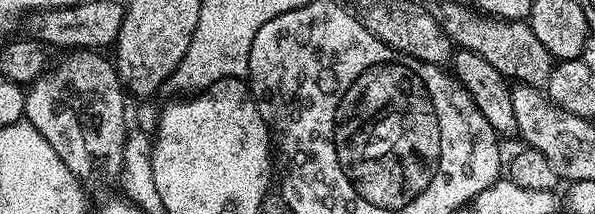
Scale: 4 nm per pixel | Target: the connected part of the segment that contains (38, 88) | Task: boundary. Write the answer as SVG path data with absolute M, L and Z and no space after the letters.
M79 49L64 54L61 62L45 70L28 86L25 116L55 147L55 155L67 163L78 181L88 183L100 177L116 178L125 161L125 97L117 67L100 52Z

